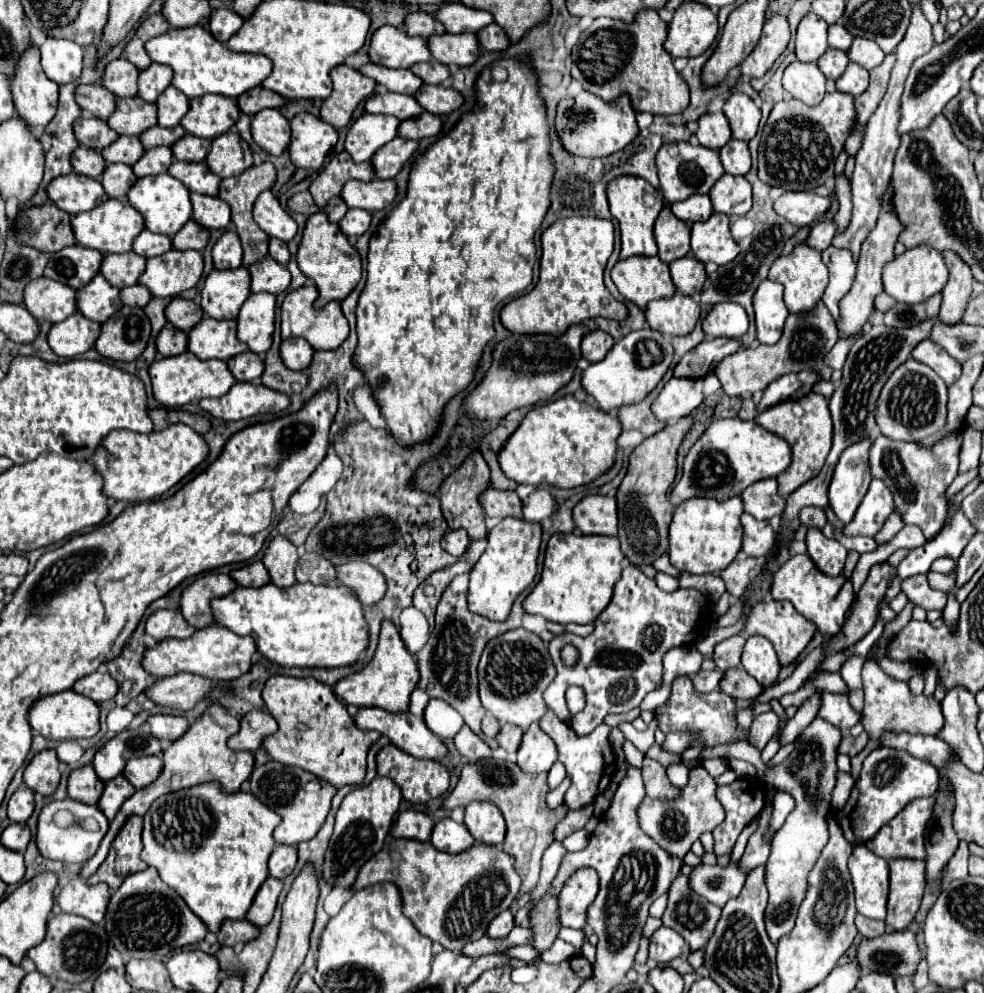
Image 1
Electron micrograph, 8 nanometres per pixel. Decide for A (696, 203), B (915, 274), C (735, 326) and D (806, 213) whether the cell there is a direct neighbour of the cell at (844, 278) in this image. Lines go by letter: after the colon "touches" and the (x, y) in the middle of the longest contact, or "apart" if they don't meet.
A: apart
B: apart
C: apart
D: apart

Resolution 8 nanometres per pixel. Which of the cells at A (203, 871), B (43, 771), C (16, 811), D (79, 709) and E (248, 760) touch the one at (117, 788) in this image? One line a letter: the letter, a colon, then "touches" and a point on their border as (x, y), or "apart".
A: apart
B: apart
C: apart
D: apart
E: touches (122, 805)

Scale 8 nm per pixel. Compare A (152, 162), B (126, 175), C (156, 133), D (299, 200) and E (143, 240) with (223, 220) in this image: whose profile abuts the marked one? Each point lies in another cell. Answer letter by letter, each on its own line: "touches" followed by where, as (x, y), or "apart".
A: apart
B: apart
C: apart
D: apart
E: apart

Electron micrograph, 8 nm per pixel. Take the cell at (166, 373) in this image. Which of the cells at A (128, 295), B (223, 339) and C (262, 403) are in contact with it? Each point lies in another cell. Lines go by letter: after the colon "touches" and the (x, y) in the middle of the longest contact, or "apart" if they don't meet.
A: apart
B: touches (205, 360)
C: touches (219, 396)

